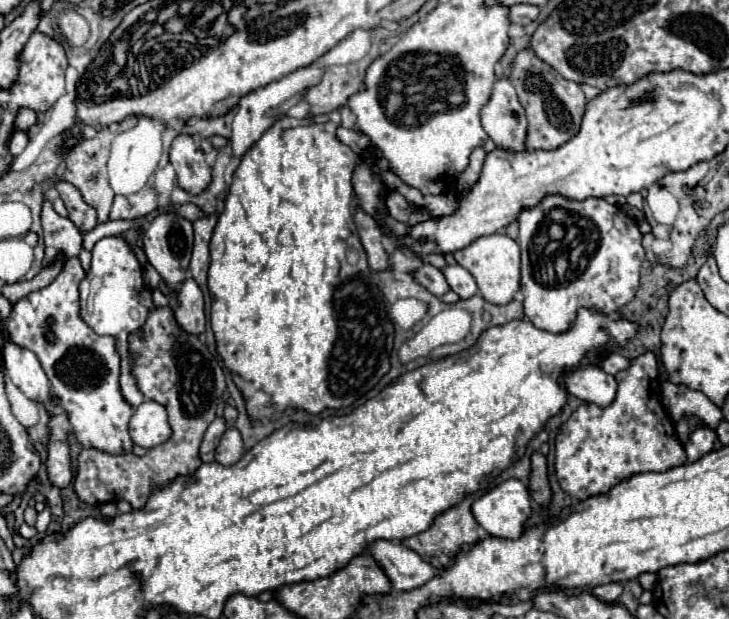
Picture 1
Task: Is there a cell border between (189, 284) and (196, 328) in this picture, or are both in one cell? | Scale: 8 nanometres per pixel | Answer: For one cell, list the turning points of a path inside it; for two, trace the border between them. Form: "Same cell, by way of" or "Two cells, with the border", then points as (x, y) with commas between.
Same cell, by way of (194, 328)

